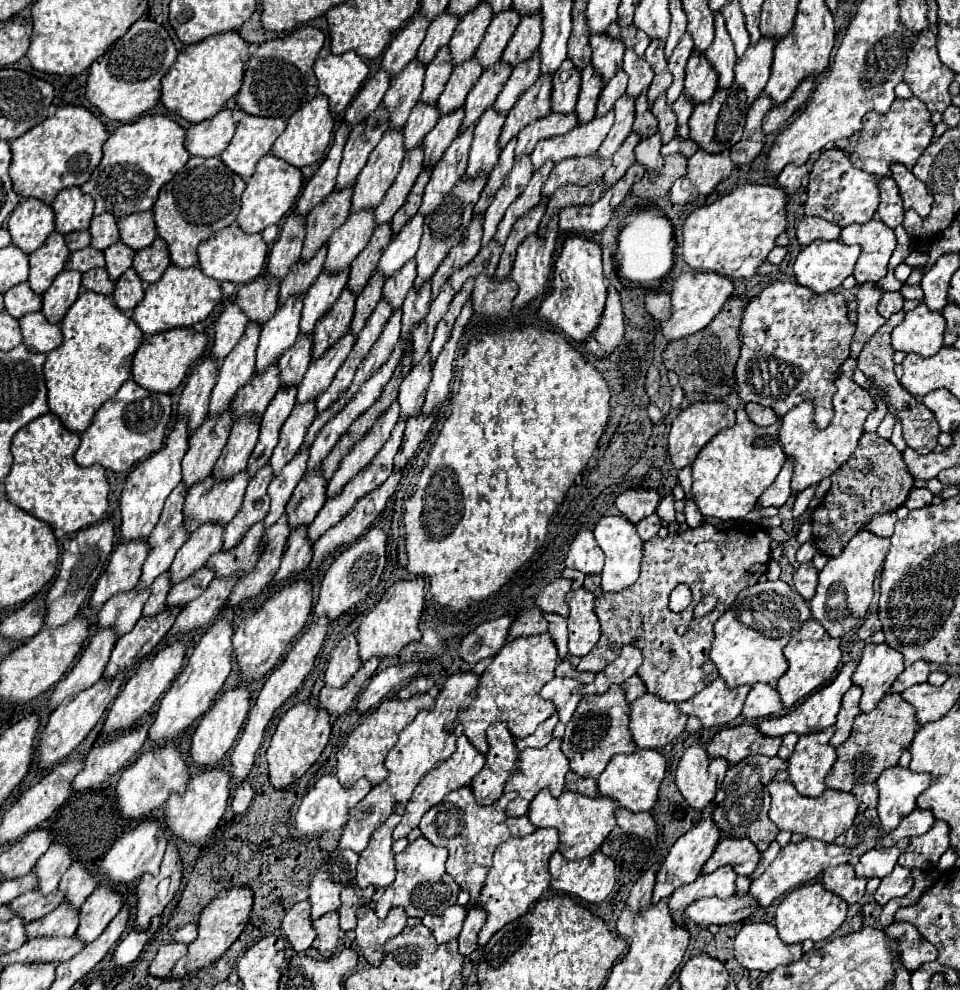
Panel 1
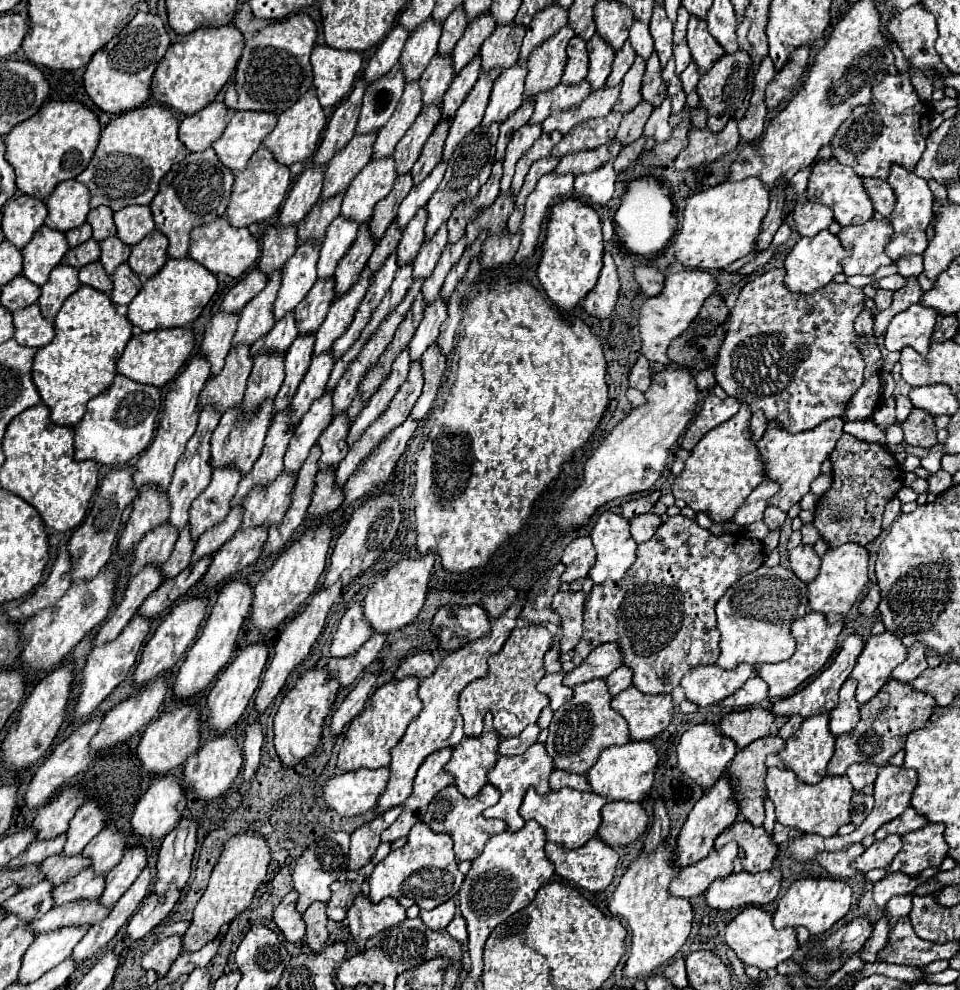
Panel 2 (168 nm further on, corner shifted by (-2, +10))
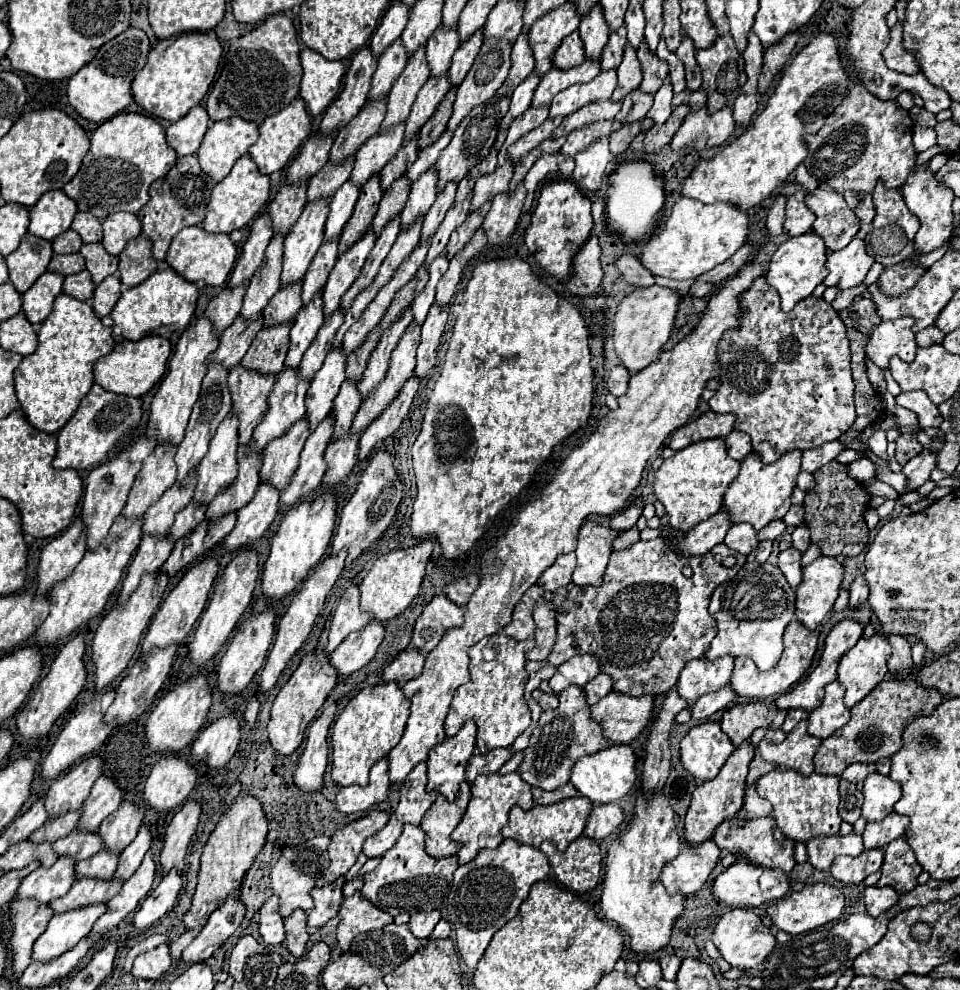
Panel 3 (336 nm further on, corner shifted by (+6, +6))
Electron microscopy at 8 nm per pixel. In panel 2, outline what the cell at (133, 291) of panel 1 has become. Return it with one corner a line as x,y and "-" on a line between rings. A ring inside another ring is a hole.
122,263
114,271
112,283
114,283
114,289
112,289
110,299
112,299
114,305
128,305
134,299
134,295
140,291
140,287
142,287
140,277
130,269
128,263

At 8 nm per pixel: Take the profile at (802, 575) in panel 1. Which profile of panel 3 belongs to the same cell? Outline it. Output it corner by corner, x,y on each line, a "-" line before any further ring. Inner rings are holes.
794,547
780,551
780,555
778,555
778,567
784,573
784,577
786,577
786,581
790,583
792,589
796,589
802,583
802,563
800,563
800,559
802,559
802,553

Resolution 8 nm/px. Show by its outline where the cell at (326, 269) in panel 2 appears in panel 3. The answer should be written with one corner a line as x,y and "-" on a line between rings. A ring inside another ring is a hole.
346,181
334,195
334,199
330,201
330,213
326,219
326,231
324,231
324,243
334,241
340,237
344,225
348,223
348,219
352,217
354,205
358,201
360,191
354,191
354,187
350,187
350,181

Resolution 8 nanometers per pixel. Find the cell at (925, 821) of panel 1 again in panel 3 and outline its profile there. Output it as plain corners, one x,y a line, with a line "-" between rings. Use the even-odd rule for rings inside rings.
890,813
886,819
878,823
868,823
864,831
864,849
886,847
890,841
902,837
908,829
908,819
898,813

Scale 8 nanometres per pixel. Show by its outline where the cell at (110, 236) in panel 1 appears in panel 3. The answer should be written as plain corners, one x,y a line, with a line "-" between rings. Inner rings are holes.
76,213
72,229
82,237
84,243
100,243
102,241
102,223
98,217
90,213

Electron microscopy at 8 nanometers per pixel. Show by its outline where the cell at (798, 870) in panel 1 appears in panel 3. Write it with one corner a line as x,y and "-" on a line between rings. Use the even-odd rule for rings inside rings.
872,773
864,781
864,805
862,817
866,821
882,821
894,811
896,801
900,799
900,783
892,781
888,775

